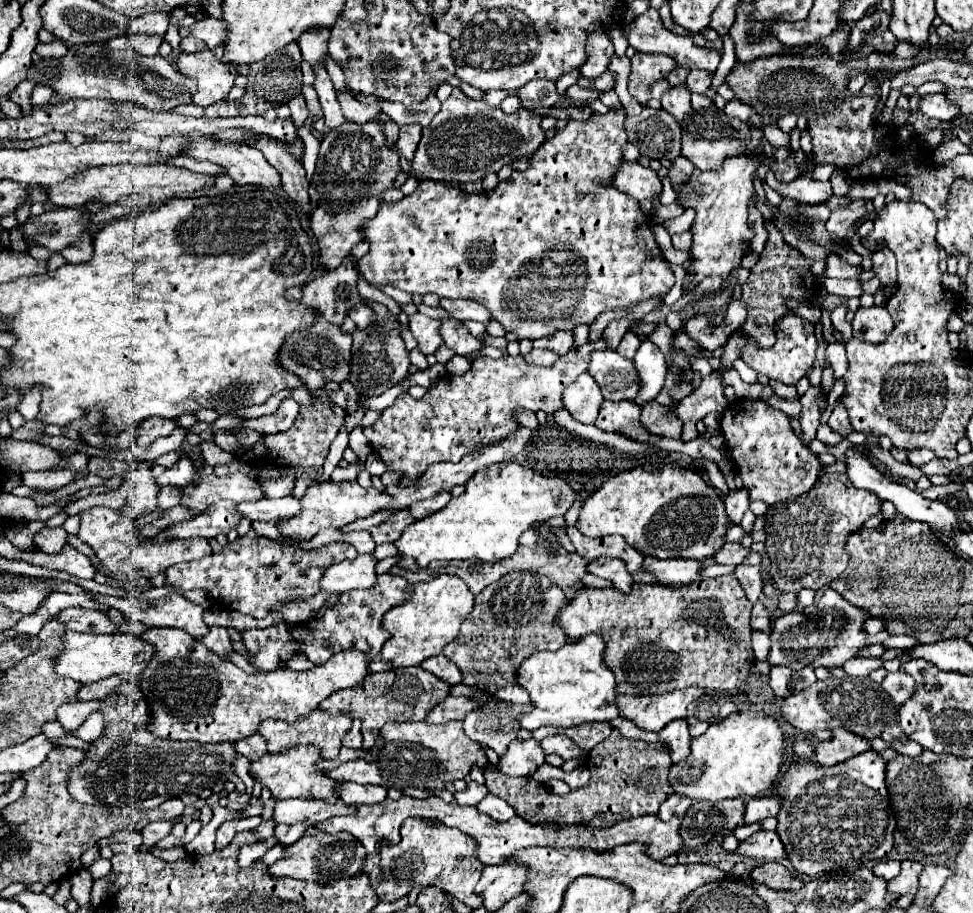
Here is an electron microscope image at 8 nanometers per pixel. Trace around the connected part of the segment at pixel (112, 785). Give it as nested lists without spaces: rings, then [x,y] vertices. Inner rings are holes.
[[[135,680],[125,682],[119,688],[119,692],[113,692],[111,696],[103,698],[99,710],[105,716],[105,732],[97,742],[91,744],[91,748],[87,750],[87,758],[77,768],[73,768],[69,776],[69,794],[77,802],[93,804],[93,806],[137,806],[149,810],[185,792],[201,794],[201,790],[213,788],[221,778],[225,778],[225,782],[233,782],[235,790],[239,794],[245,794],[245,784],[233,772],[233,760],[239,756],[233,744],[231,742],[219,742],[219,744],[173,742],[173,740],[157,738],[149,730],[153,716],[149,714],[149,706]]]

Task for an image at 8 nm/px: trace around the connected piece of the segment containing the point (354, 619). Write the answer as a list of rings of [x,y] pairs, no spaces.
[[[381,574],[379,584],[369,590],[351,590],[349,594],[341,594],[339,602],[325,610],[321,618],[307,620],[297,624],[297,628],[291,632],[287,630],[285,622],[269,626],[269,628],[255,628],[243,632],[243,644],[255,654],[253,666],[259,670],[277,670],[287,666],[287,658],[295,652],[305,654],[315,666],[325,664],[333,654],[339,654],[343,650],[361,650],[369,654],[369,658],[375,658],[381,652],[383,642],[389,638],[389,632],[383,626],[383,616],[395,606],[401,606],[409,600],[407,588],[411,586],[409,580],[397,574]]]

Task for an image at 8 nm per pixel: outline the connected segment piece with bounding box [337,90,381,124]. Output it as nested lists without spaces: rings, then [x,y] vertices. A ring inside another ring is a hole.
[[[339,90],[339,92],[337,92],[337,100],[339,100],[339,104],[341,104],[343,116],[345,116],[347,120],[351,120],[351,122],[357,122],[357,124],[375,120],[377,114],[381,112],[381,108],[377,108],[377,106],[365,106],[365,104],[361,104],[357,98],[351,96],[349,90]]]

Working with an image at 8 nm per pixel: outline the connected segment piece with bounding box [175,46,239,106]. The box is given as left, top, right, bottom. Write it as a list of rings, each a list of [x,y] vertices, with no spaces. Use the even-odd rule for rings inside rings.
[[[223,46],[213,50],[201,50],[195,54],[179,54],[175,66],[183,74],[197,80],[197,94],[193,96],[193,104],[209,106],[221,102],[235,84],[237,66],[231,62],[221,62]]]

